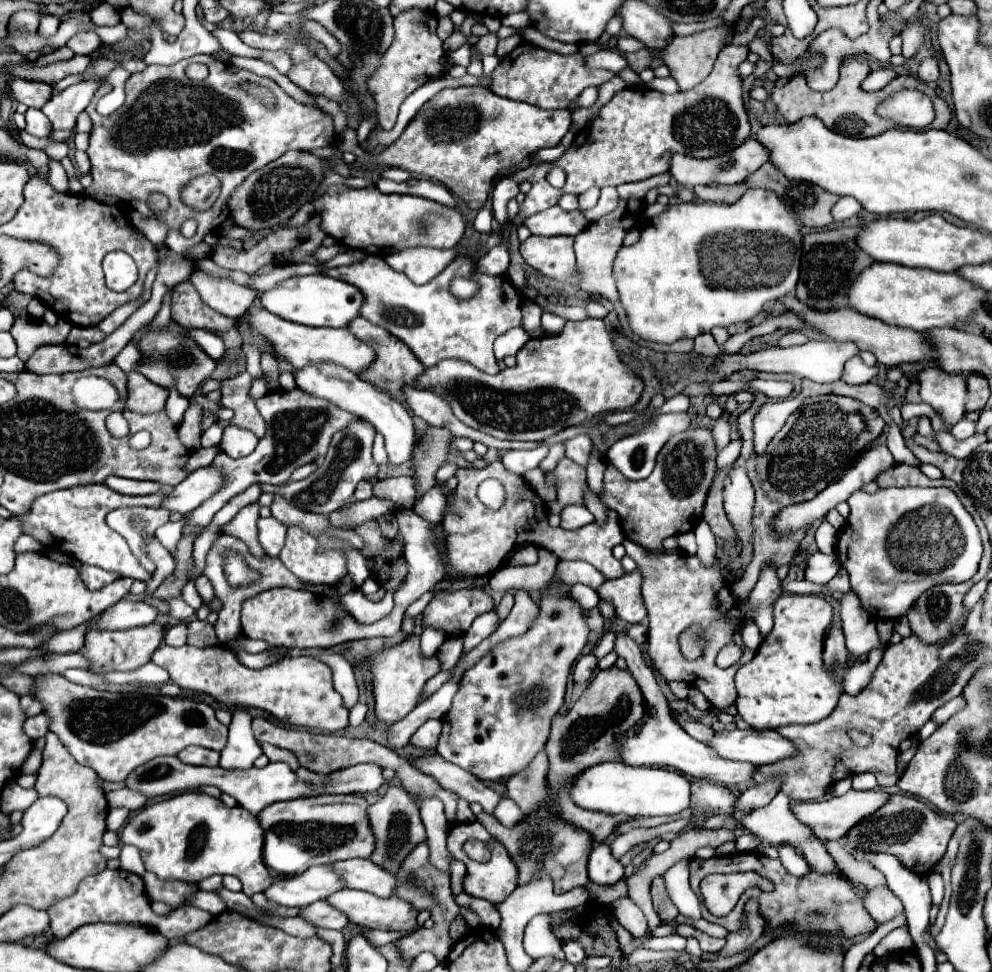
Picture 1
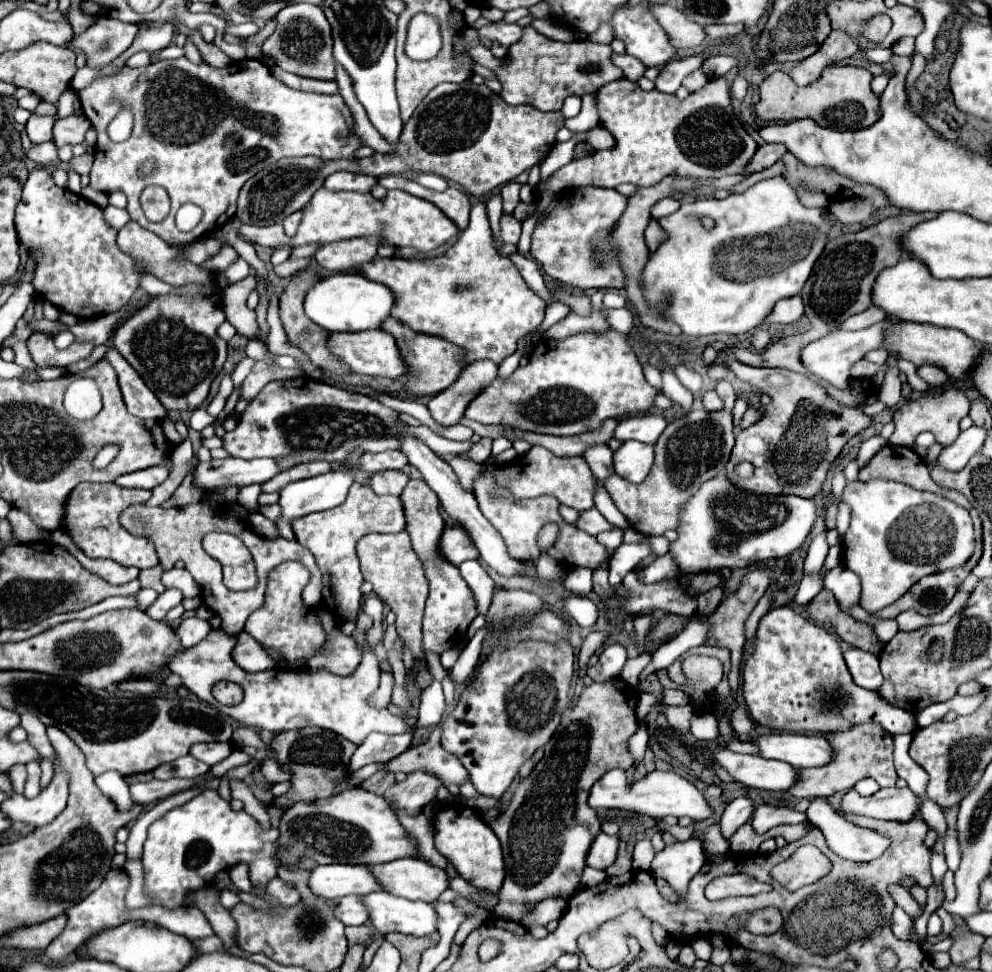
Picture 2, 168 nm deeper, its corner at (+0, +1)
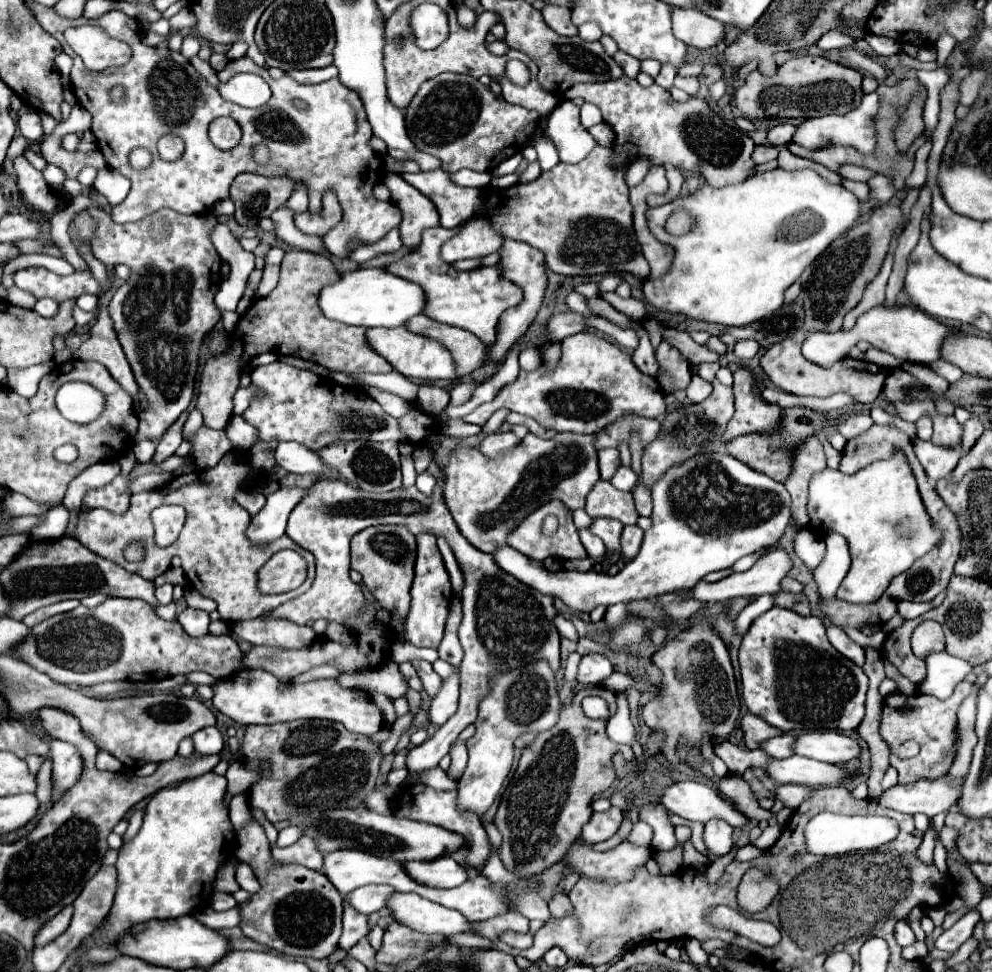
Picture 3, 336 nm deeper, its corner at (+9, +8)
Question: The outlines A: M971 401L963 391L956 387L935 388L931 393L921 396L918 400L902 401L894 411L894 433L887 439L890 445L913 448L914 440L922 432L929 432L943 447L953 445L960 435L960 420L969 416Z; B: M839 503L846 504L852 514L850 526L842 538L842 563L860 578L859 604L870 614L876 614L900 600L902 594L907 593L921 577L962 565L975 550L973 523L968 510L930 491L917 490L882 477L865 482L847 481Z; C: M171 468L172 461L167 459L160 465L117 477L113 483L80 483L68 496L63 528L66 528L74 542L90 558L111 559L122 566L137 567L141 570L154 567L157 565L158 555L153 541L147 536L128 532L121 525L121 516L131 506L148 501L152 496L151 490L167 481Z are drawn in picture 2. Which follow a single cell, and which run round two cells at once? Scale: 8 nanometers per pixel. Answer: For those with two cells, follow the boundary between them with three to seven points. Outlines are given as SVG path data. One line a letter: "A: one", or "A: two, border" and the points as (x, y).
A: one
B: one
C: two, border (113, 482), (126, 487), (150, 490)

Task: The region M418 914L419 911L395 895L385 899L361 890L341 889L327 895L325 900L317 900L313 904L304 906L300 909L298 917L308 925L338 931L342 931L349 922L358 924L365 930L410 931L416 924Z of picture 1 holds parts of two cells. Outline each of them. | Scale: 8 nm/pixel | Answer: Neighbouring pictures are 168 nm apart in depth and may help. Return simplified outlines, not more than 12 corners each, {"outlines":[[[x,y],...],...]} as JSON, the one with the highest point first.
{"outlines":[[[327,895],[328,905],[365,930],[410,931],[419,911],[395,895]],[[317,900],[300,909],[308,925],[338,931],[349,923],[345,914]]]}

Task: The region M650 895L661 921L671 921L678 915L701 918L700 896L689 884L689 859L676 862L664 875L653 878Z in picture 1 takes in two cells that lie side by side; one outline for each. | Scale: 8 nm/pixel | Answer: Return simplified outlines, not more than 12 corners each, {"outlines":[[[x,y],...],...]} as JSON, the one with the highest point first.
{"outlines":[[[689,859],[664,872],[679,915],[701,918],[702,902],[689,884]],[[664,875],[652,879],[650,895],[661,921],[679,915]]]}

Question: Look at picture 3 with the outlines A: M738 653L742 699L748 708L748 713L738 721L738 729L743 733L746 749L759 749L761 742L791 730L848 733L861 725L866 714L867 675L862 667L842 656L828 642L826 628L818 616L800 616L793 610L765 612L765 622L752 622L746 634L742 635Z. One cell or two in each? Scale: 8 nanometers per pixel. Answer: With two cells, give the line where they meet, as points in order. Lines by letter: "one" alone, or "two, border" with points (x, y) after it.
A: two, border (748, 713), (754, 713), (762, 717), (770, 725), (783, 732)

